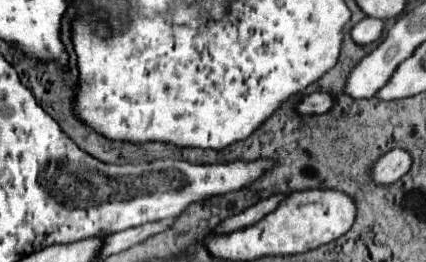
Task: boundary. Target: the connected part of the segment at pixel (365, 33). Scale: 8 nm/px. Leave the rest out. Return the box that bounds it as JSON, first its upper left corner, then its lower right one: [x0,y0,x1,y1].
[351,18,383,44]

